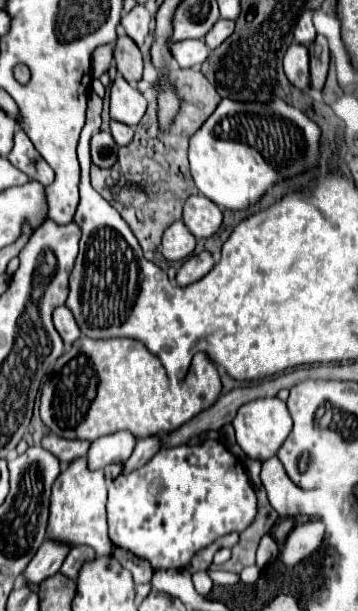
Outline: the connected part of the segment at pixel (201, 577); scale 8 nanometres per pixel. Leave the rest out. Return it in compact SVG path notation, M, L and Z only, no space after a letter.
M196 571L196 573L192 575L192 581L194 581L194 587L196 587L196 591L198 591L200 595L208 595L208 593L210 593L210 589L212 589L212 579L210 579L204 571Z

